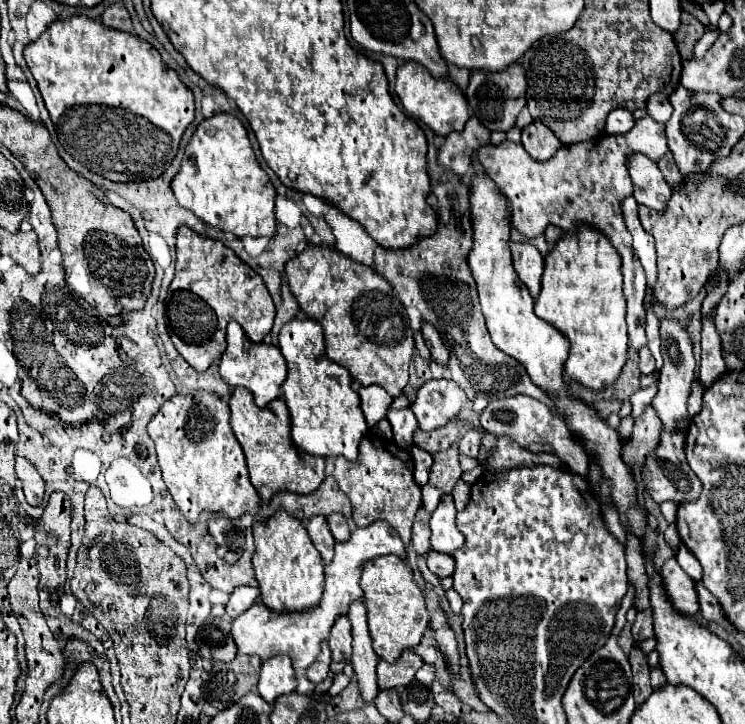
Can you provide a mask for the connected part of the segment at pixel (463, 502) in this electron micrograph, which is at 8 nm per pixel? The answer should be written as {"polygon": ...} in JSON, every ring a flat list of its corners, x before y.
{"polygon":[[459,480,459,482,455,484,451,496,455,498,455,508,457,508,457,512,463,512,465,506,467,506,467,502,469,502,469,484,463,482,463,480]]}

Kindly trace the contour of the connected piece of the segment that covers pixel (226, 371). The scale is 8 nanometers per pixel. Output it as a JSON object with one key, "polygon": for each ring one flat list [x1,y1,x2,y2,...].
{"polygon":[[231,322,227,326,227,350,223,352,221,356,221,362,219,362,219,370,221,370,221,376,223,380,229,384,229,386,243,386,247,390,253,392,255,396,255,402,263,408,267,406,271,400,279,398,281,394,281,384,285,380,285,358,283,354,279,352,277,346,273,344,255,344,251,342,241,326,237,322]]}

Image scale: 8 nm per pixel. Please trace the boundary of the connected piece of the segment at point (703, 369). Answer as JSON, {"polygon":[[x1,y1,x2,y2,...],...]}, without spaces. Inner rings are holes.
{"polygon":[[707,318,703,324,701,348,703,352,701,352,701,362,699,362,699,382,703,382,705,388,709,388,717,378,721,378,723,372,727,372,713,318]]}

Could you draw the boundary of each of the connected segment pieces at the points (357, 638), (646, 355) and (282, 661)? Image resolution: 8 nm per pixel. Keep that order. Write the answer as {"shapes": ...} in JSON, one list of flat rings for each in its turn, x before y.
{"shapes":[[[355,600,349,604,349,614,347,618,351,620,353,626,353,656,351,656,351,666,355,670,355,678,359,684,359,692,365,704,373,704,373,700,379,694,377,686,377,654,371,648,371,636,367,630,367,612,363,606,363,600]],[[643,346,643,350,639,350,639,368,643,374,651,374,655,370,655,358,651,356,647,346]],[[279,654,265,660,261,666,261,676,257,686,259,686,259,694,269,704,273,704,283,694,291,694,297,686,291,658,287,658,287,654]]]}

